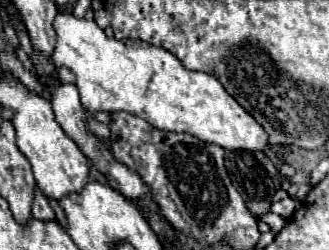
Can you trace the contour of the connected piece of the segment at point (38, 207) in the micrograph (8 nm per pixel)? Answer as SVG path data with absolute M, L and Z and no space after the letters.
M36 190L36 198L34 198L34 204L32 204L32 218L42 220L42 222L56 220L56 214L54 214L48 198L40 190Z

